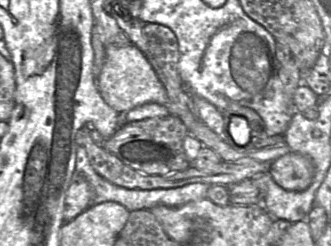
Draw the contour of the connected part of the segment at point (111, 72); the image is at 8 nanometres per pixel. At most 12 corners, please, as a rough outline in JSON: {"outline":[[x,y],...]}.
{"outline":[[132,43],[105,47],[96,84],[120,114],[170,99]]}

